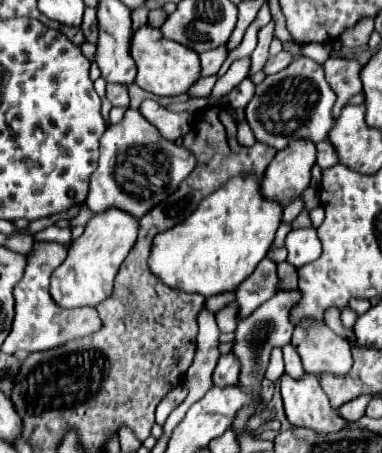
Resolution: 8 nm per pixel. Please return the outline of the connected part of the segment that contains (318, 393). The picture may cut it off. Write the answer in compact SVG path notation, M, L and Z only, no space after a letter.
M305 373L301 379L283 375L281 397L285 415L293 427L313 429L319 435L343 431L343 427L347 427L347 421L331 407L315 375Z

